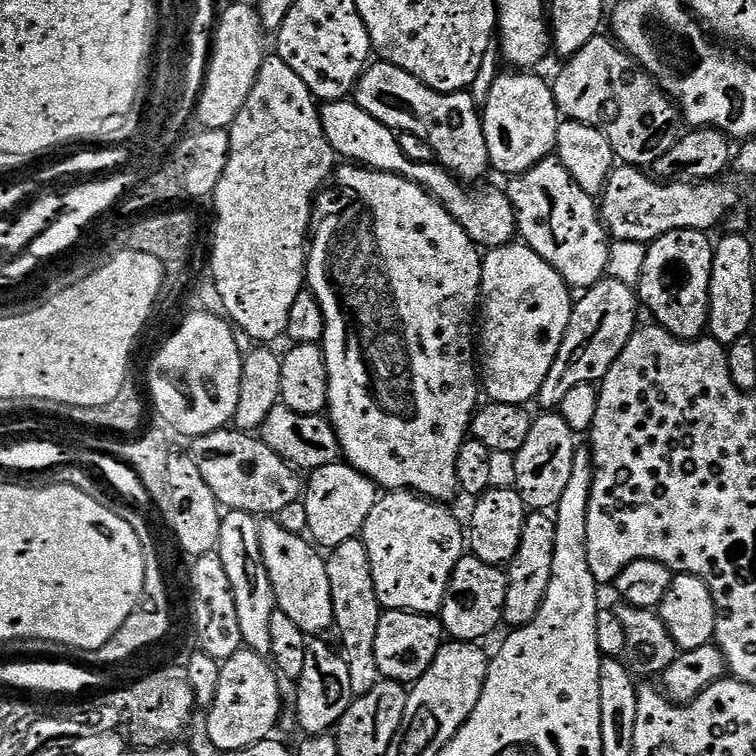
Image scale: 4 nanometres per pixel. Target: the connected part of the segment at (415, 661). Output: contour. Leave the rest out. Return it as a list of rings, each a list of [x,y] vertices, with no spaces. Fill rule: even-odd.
[[[385,611],[378,622],[378,638],[374,638],[374,654],[381,677],[405,686],[415,684],[418,678],[422,678],[422,674],[426,674],[426,670],[430,670],[430,662],[434,662],[445,636],[444,625],[436,616],[423,616],[417,612]]]

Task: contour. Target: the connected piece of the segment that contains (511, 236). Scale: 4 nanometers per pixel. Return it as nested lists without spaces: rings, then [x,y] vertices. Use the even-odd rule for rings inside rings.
[[[355,99],[330,100],[321,103],[319,109],[322,130],[337,157],[365,168],[372,168],[375,172],[394,172],[415,184],[423,185],[436,200],[450,210],[452,216],[466,230],[466,234],[470,234],[470,238],[478,246],[491,250],[501,248],[503,244],[511,244],[517,239],[516,211],[503,187],[469,186],[453,176],[439,162],[423,164],[406,158],[400,148],[397,133],[378,122],[378,118],[366,114],[366,110],[362,110],[362,106],[358,106]]]

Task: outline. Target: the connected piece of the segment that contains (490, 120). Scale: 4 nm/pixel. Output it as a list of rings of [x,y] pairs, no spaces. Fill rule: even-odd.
[[[504,70],[490,86],[490,98],[482,105],[488,162],[504,178],[521,176],[556,151],[558,126],[562,122],[556,109],[551,83],[528,70]]]

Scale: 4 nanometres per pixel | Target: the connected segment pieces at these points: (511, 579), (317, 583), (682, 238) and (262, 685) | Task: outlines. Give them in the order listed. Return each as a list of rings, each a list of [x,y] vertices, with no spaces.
[[[529,511],[526,518],[526,526],[522,528],[522,542],[518,542],[518,554],[506,566],[508,574],[508,585],[506,586],[506,606],[504,607],[503,623],[509,629],[526,626],[538,614],[542,602],[546,598],[546,590],[550,590],[550,573],[554,570],[554,530],[556,529],[555,519],[547,511]]]
[[[261,519],[259,526],[258,542],[262,550],[262,562],[266,566],[270,586],[274,586],[279,614],[287,614],[294,621],[294,626],[301,628],[309,637],[315,638],[326,633],[324,631],[327,628],[333,627],[334,606],[325,557],[319,556],[317,545],[307,539],[304,541],[305,537],[301,533],[284,529],[279,519]]]
[[[674,230],[647,245],[638,283],[639,303],[648,307],[659,327],[679,340],[699,340],[708,332],[710,274],[715,253],[713,237],[698,230]]]
[[[241,650],[223,661],[216,683],[216,697],[206,709],[209,742],[220,752],[239,754],[243,748],[269,739],[280,718],[279,683],[275,667],[256,652]]]

